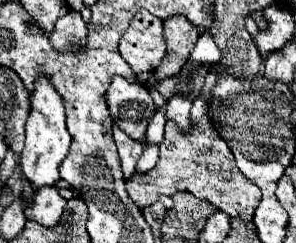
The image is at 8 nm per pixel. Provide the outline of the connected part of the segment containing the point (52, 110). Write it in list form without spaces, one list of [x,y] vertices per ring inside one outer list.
[[[39,73],[35,79],[35,87],[31,93],[31,111],[25,127],[25,147],[21,151],[21,171],[31,181],[35,189],[43,185],[55,185],[59,181],[59,163],[67,157],[71,135],[65,125],[65,109],[63,99],[55,93],[51,79],[45,73]]]

